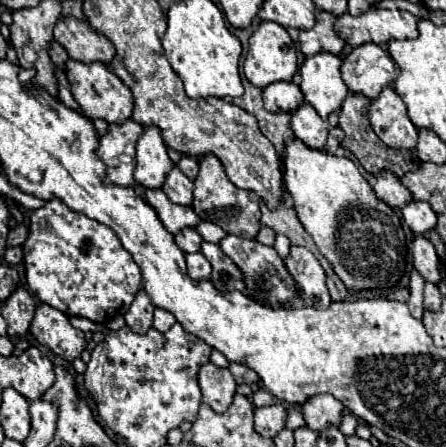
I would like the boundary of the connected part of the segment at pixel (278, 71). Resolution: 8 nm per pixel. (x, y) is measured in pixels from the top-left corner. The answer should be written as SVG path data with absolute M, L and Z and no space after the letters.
M263 21L257 31L249 39L249 57L245 57L243 73L245 77L255 85L265 89L271 83L277 81L291 81L293 75L299 71L297 65L297 49L293 45L293 39L289 37L287 29L273 21Z

